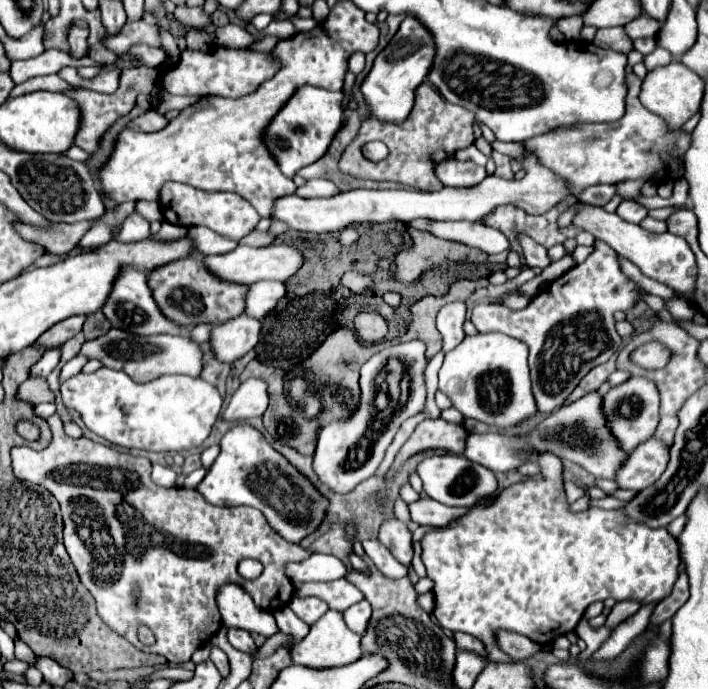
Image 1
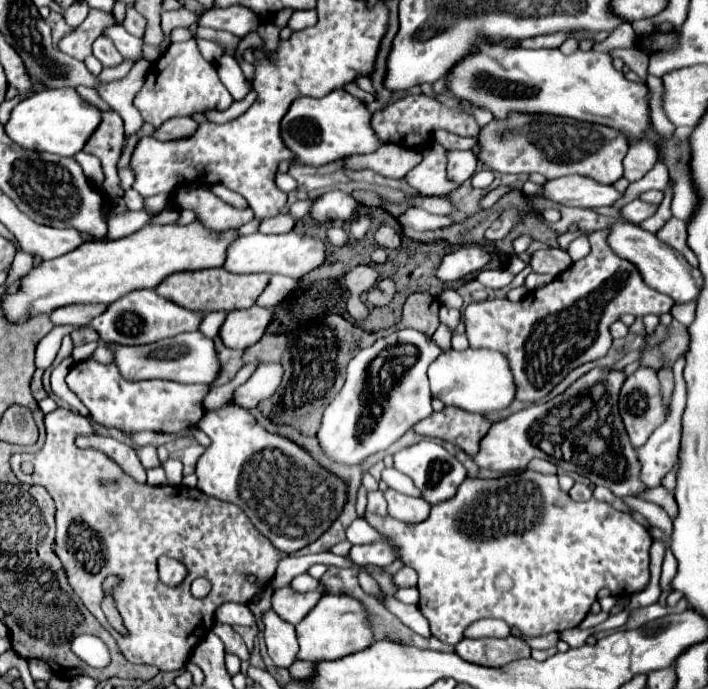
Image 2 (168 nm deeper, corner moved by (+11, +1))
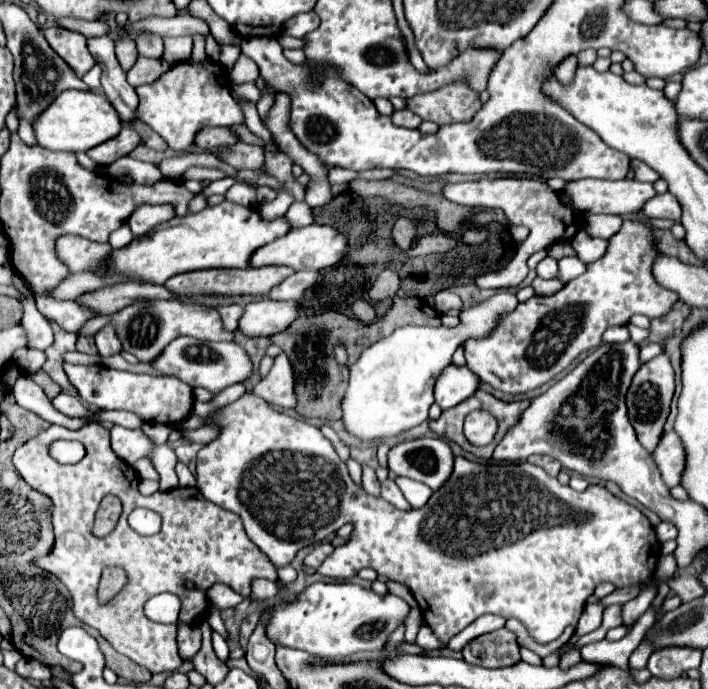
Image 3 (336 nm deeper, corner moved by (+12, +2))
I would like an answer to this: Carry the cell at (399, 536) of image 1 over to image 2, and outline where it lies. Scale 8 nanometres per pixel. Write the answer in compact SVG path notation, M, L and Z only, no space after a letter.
M371 491L369 495L369 503L367 503L367 511L371 513L379 513L379 515L387 515L387 501L383 497L383 491Z

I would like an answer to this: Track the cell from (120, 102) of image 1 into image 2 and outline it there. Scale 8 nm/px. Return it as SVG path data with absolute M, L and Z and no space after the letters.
M111 111L103 113L103 121L97 127L97 131L91 135L91 139L85 145L85 153L91 153L101 159L103 171L105 171L105 181L103 189L109 195L111 203L121 203L125 191L119 185L119 175L117 175L117 161L121 155L121 147L125 143L125 131L123 131L123 119Z

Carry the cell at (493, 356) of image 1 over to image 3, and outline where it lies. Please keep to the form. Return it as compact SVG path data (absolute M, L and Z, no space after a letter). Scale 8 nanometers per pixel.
M450 364L442 370L434 384L434 398L442 410L448 410L466 398L470 398L480 388L480 378L464 364Z

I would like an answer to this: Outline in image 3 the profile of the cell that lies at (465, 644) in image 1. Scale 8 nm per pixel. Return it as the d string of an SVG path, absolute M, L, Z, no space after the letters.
M506 628L470 640L462 648L462 656L468 664L476 664L484 668L502 668L520 662L516 636Z

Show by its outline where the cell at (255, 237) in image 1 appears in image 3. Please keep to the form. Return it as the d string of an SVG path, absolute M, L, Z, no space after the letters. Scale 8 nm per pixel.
M294 202L288 212L284 214L284 220L290 224L290 228L300 228L300 226L308 226L314 222L312 218L312 208L306 202Z

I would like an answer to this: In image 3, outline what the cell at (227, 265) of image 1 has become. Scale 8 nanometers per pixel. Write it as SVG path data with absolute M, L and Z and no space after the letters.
M310 224L304 228L294 228L282 238L276 238L274 242L258 248L252 258L250 266L252 268L262 268L262 266L290 266L294 270L322 270L328 266L334 266L336 262L342 260L342 256L348 252L346 238L330 228L330 226L320 226L320 224Z

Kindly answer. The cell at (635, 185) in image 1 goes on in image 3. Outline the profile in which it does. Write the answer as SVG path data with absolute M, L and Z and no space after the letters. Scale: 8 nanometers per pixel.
M630 160L630 166L632 166L632 170L634 170L634 178L636 178L636 180L654 182L654 180L660 178L660 176L658 176L648 164L644 164L642 160Z

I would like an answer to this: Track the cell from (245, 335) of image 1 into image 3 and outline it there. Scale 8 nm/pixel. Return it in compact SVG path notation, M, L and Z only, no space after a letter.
M268 298L254 300L244 306L238 330L248 338L282 332L288 328L288 324L292 324L294 318L298 318L296 304L298 302L274 302Z

